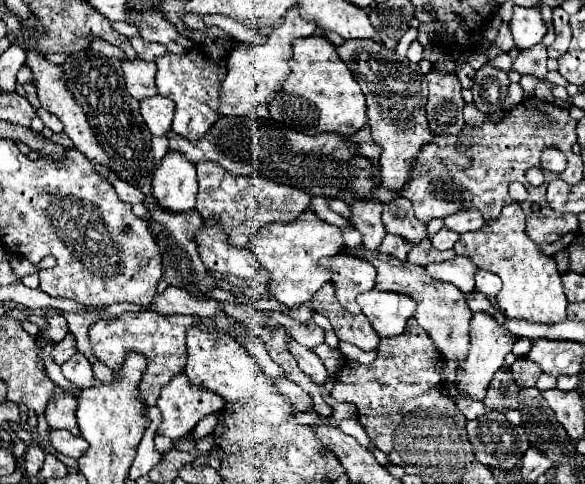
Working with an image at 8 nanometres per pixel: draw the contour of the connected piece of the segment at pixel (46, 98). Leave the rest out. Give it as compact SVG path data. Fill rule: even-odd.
M27 50L27 66L33 70L33 82L37 84L37 94L39 94L41 104L43 104L51 114L55 114L55 116L63 122L65 134L73 140L75 148L77 148L79 152L83 152L89 160L99 162L99 164L103 164L103 166L109 166L109 158L105 156L103 148L99 146L99 142L97 142L97 138L95 138L95 134L93 134L93 130L91 130L91 126L87 124L87 118L85 118L81 106L73 100L73 94L65 88L65 80L63 80L61 68L55 66L55 64L45 62L45 56L39 54L39 52L35 54L33 50Z

